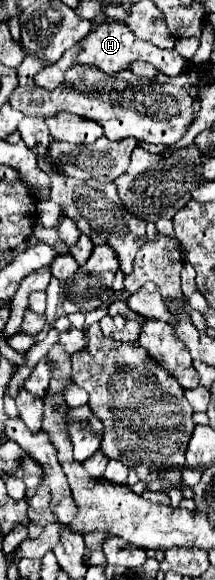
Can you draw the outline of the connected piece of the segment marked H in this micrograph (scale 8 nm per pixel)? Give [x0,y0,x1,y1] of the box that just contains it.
[35,22,187,92]

